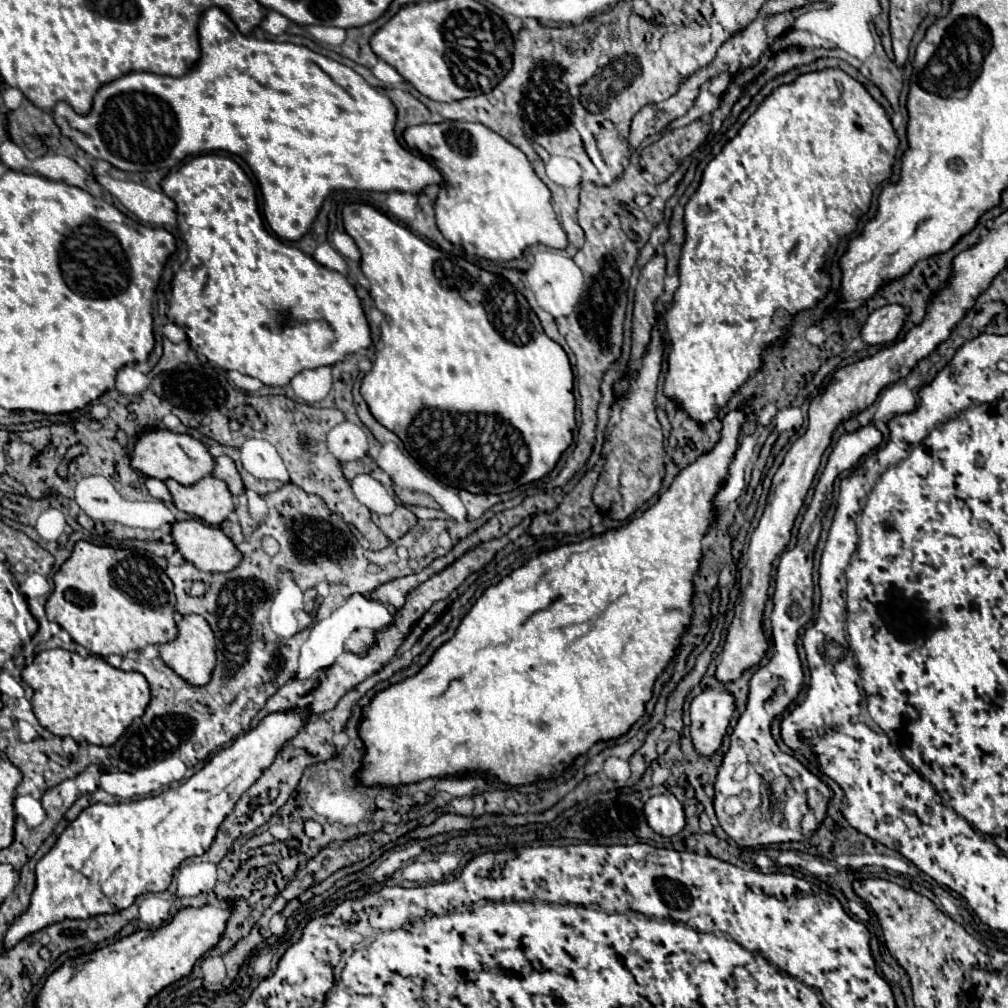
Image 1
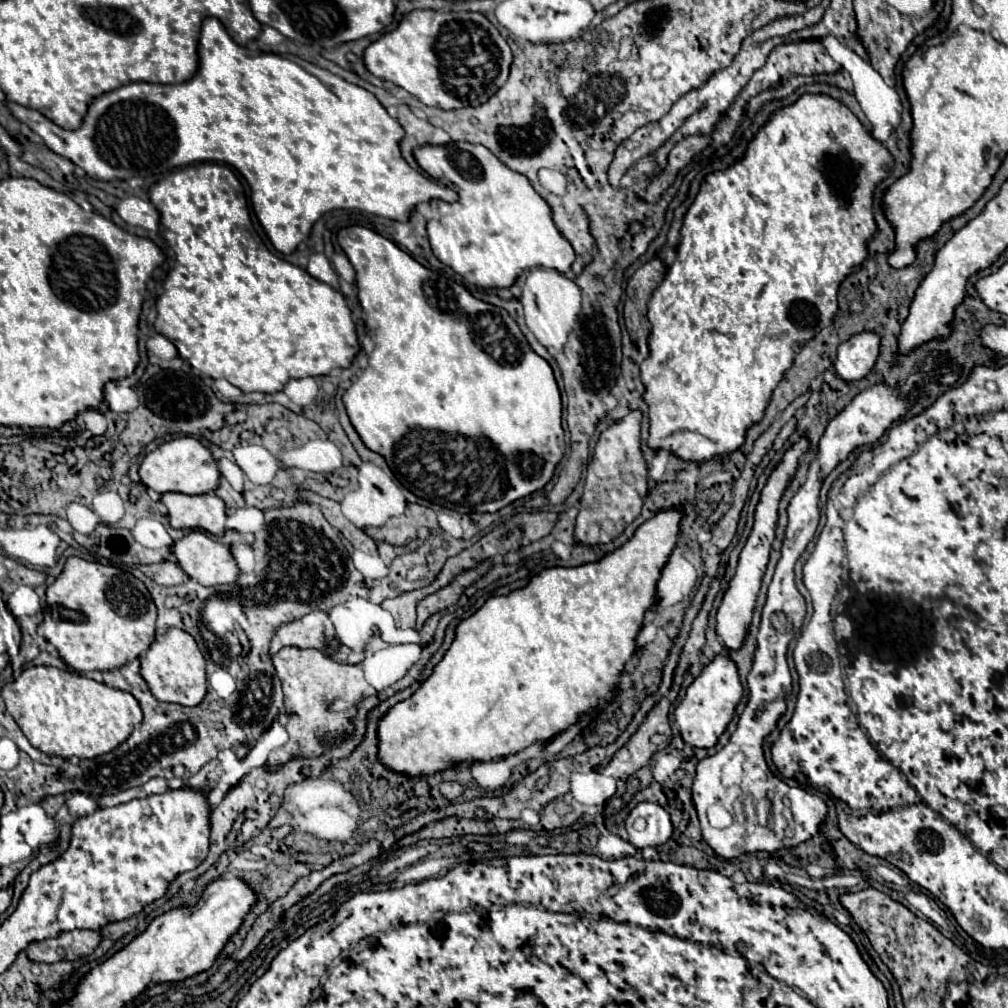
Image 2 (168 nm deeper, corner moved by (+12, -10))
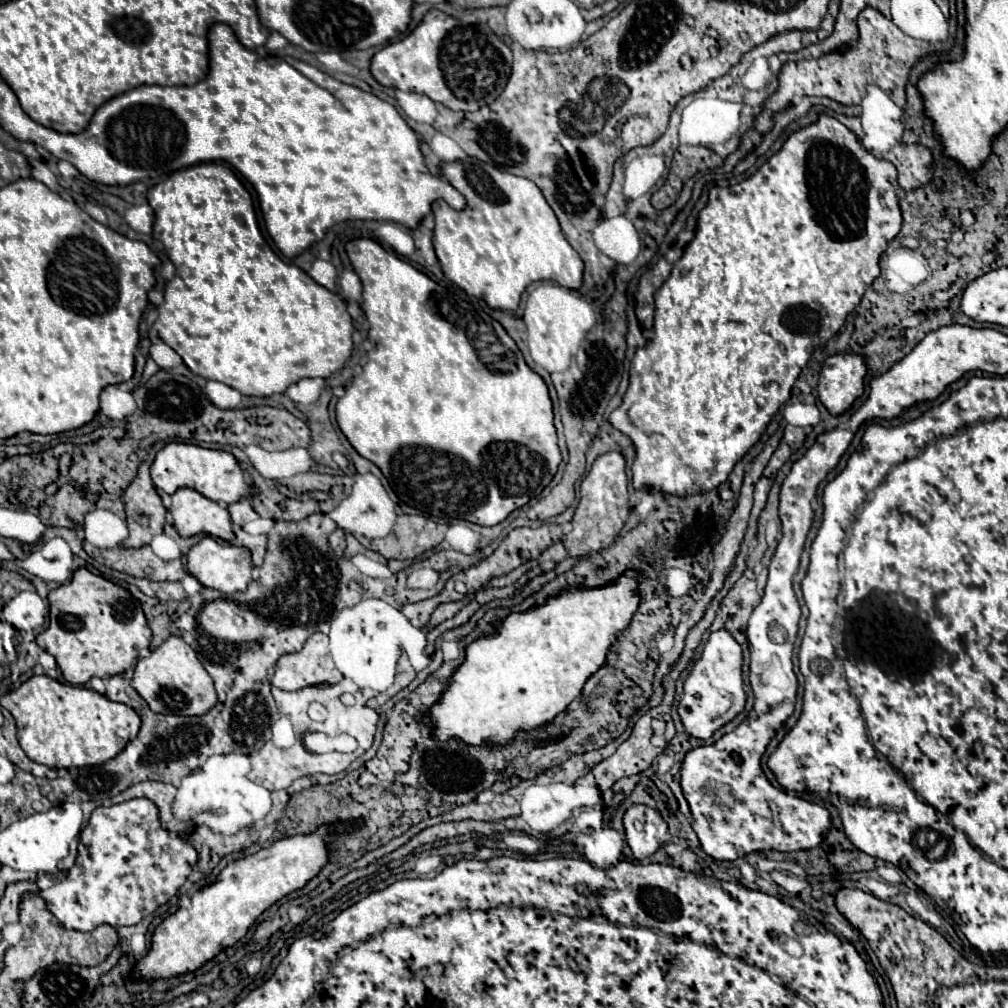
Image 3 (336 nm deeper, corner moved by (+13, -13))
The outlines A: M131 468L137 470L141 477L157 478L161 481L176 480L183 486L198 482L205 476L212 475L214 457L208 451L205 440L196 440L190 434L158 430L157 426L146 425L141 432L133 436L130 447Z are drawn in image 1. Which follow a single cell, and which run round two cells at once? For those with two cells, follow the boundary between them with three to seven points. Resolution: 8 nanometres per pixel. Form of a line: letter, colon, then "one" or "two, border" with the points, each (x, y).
A: one

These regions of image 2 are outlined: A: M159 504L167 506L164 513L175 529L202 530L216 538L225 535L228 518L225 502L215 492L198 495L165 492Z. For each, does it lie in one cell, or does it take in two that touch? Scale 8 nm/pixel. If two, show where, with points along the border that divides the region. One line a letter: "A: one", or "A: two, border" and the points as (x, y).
A: one

